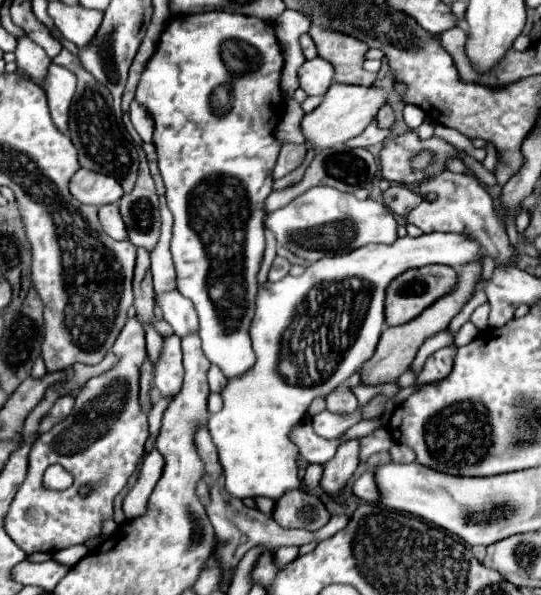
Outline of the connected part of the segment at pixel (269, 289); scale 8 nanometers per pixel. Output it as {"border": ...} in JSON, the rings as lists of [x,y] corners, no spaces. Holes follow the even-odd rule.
{"border":[[[430,232],[418,238],[404,236],[394,244],[370,244],[352,250],[350,254],[326,256],[310,264],[302,276],[286,276],[280,282],[266,282],[260,286],[256,296],[256,314],[250,326],[258,360],[252,370],[228,380],[228,386],[222,392],[224,408],[208,420],[208,430],[224,468],[226,490],[236,498],[266,496],[276,500],[288,490],[300,488],[296,466],[298,448],[288,440],[288,432],[294,424],[304,420],[304,414],[316,396],[326,396],[342,386],[374,354],[384,330],[384,298],[388,284],[412,268],[446,264],[460,270],[464,264],[480,262],[484,256],[486,252],[474,238],[454,232]],[[304,332],[308,332],[308,346],[300,346],[300,340],[304,342]]]}

